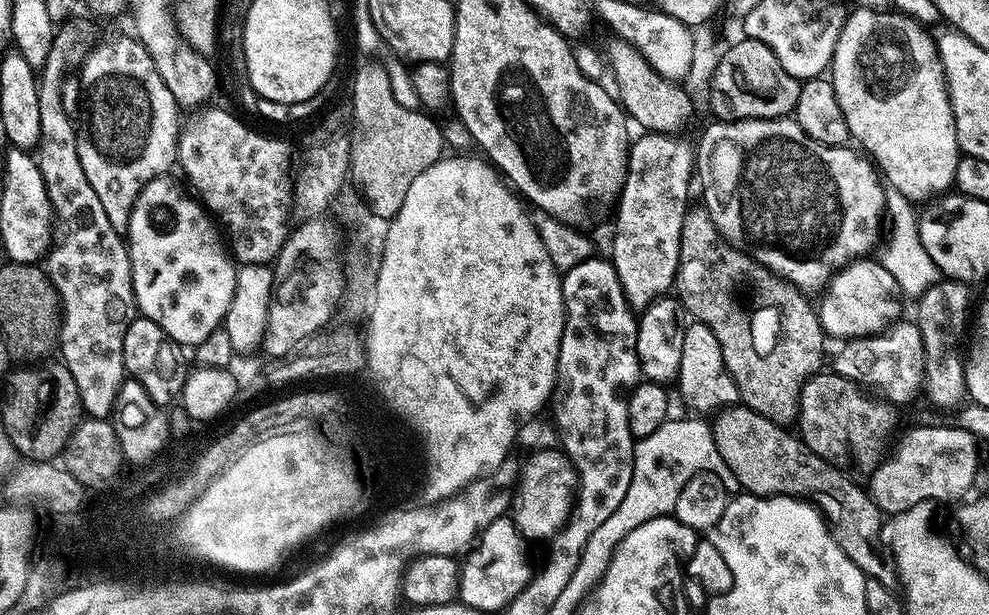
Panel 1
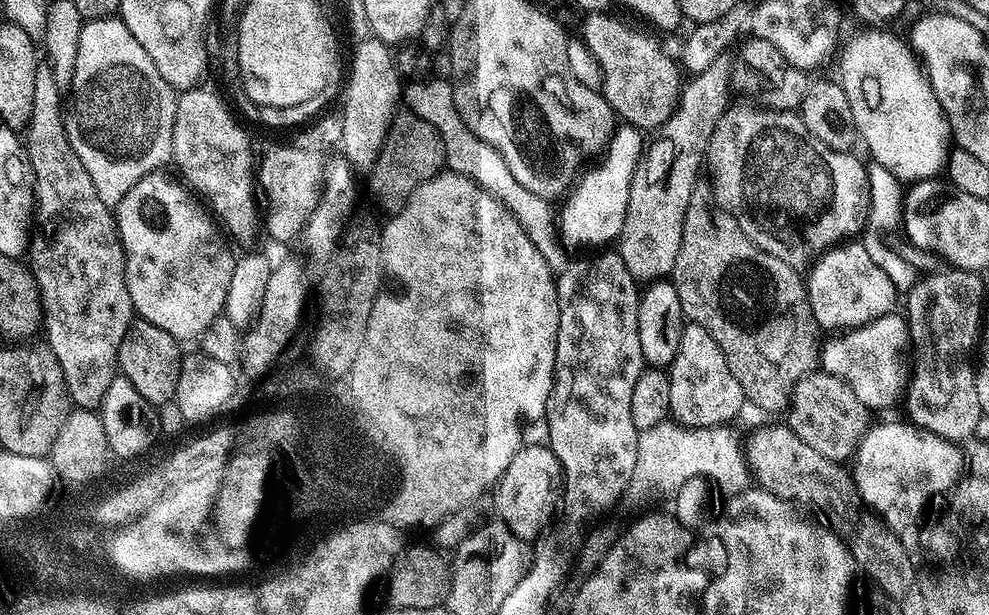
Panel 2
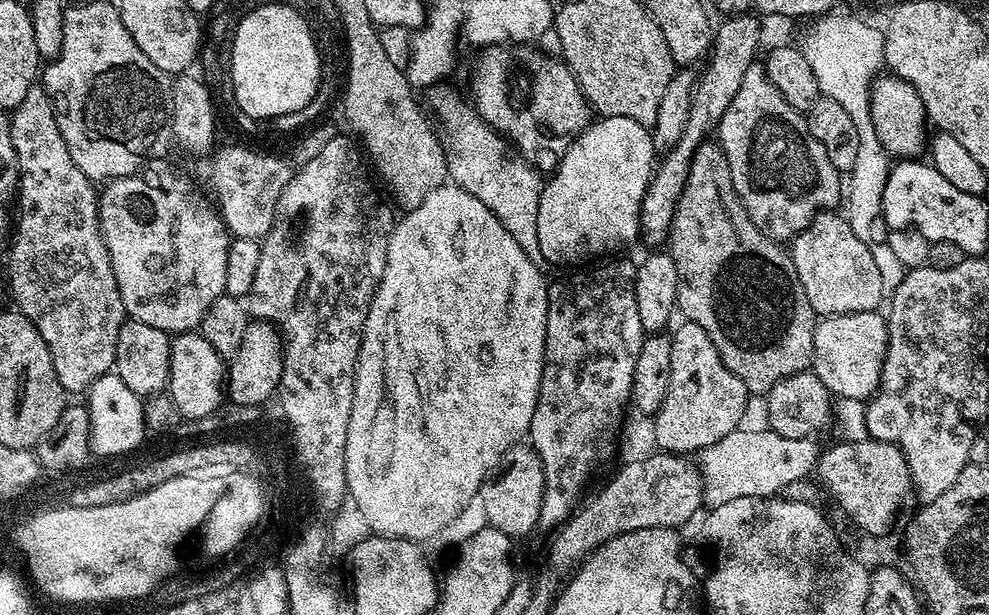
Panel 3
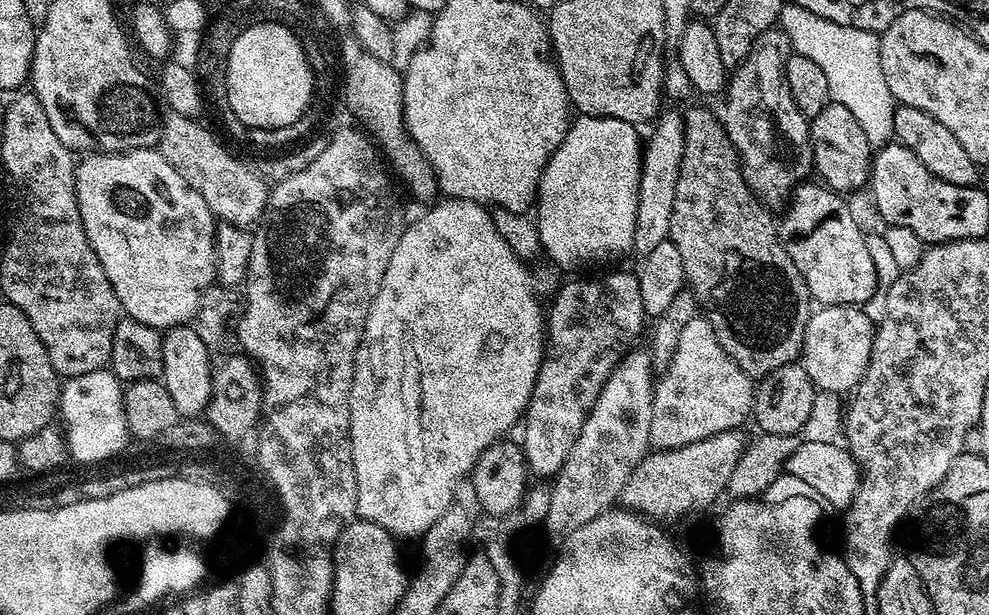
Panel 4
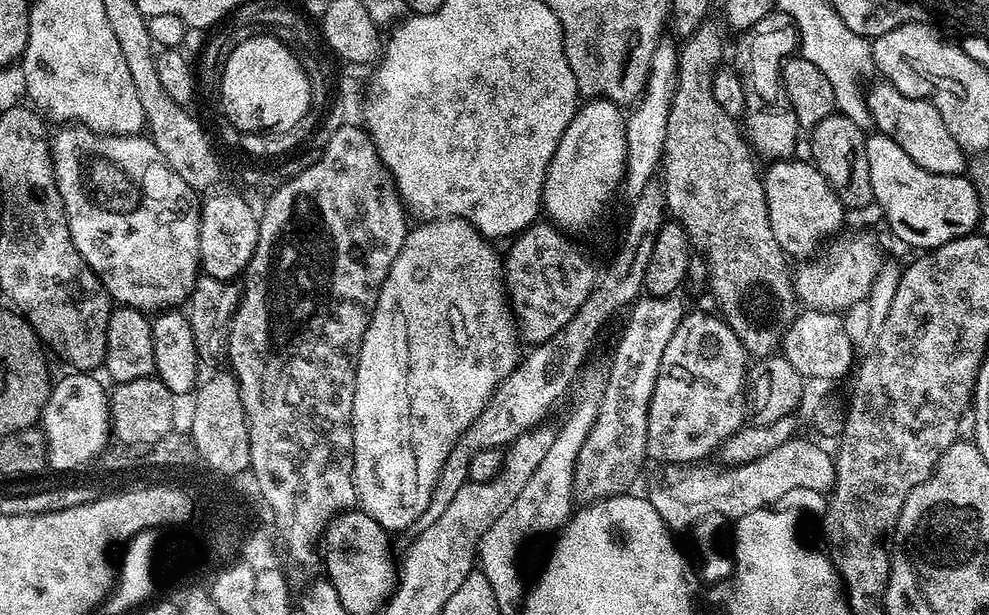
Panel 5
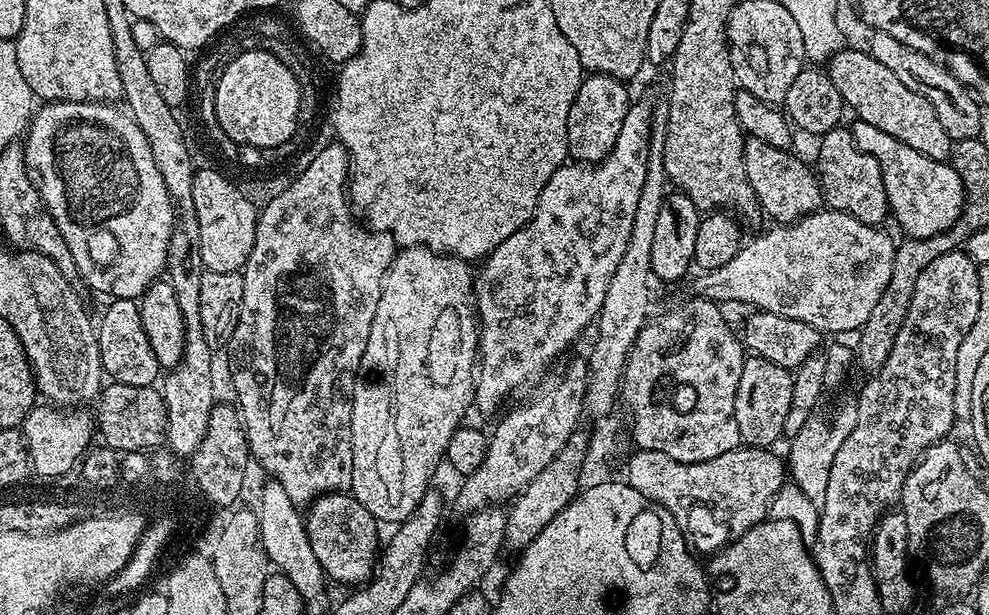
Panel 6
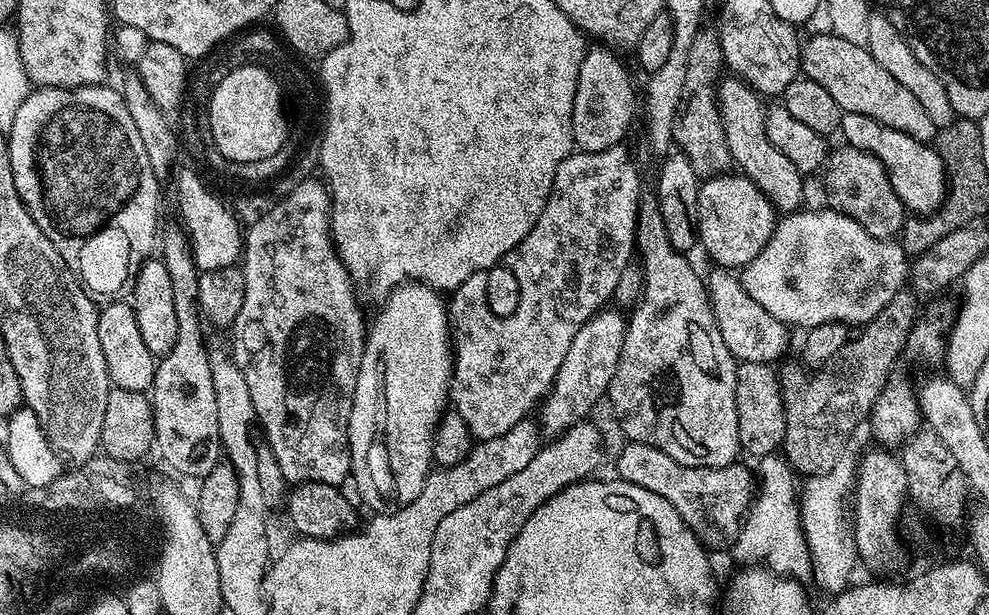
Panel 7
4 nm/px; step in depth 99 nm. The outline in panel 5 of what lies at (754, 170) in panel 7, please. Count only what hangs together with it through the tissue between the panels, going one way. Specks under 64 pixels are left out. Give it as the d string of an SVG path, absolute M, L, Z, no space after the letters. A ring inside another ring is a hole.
M796 159L773 160L767 165L768 169L763 169L766 206L770 214L770 230L774 230L774 238L778 238L778 246L784 255L812 258L817 255L820 240L827 241L843 229L840 227L844 224L846 209L815 164L807 159Z

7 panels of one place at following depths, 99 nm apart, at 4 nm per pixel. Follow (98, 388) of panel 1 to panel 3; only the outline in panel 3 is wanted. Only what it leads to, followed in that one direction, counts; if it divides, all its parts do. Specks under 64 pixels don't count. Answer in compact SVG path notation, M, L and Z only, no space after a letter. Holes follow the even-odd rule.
M37 86L22 98L22 102L10 116L10 136L14 142L14 154L20 167L18 205L20 225L15 225L12 253L8 256L8 282L12 286L15 307L42 334L54 358L54 370L65 393L87 393L94 381L102 378L116 366L118 330L122 330L126 313L118 282L114 278L114 266L100 229L100 202L98 188L70 158L66 138L56 125L56 115L43 87Z

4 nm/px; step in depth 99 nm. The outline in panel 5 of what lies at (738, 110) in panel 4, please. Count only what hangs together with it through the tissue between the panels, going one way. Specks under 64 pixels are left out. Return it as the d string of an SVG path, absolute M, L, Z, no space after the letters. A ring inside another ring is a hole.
M773 10L741 36L744 37L736 44L734 67L744 91L742 131L757 157L765 156L768 162L791 157L795 153L792 151L796 148L796 135L801 135L802 129L794 118L794 106L790 106L780 71L785 60L797 51L796 24L786 13Z

